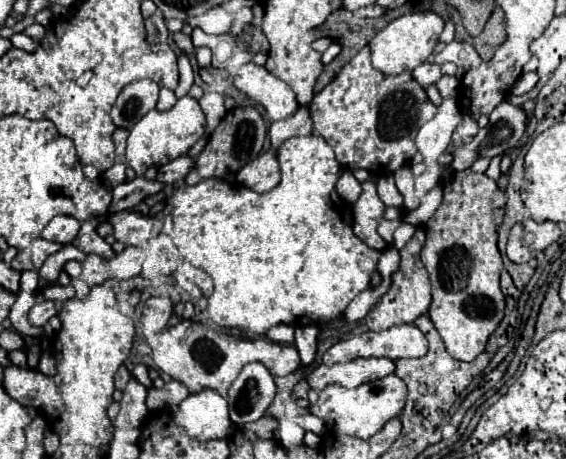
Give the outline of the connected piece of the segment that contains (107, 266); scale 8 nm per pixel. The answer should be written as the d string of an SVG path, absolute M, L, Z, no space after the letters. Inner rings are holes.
M126 246L114 258L102 258L98 254L88 254L82 262L80 280L84 280L90 288L98 286L110 278L132 278L140 274L142 268L142 250L136 246Z

